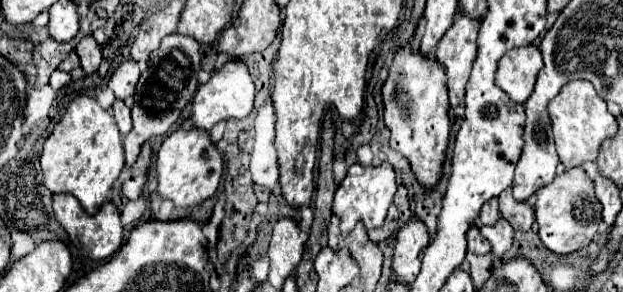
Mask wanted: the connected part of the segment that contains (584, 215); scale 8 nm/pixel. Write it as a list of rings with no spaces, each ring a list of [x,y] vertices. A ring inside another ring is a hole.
[[[583,167],[555,175],[553,183],[535,193],[535,221],[543,245],[559,255],[587,247],[601,223],[601,205],[593,193],[593,181]]]

